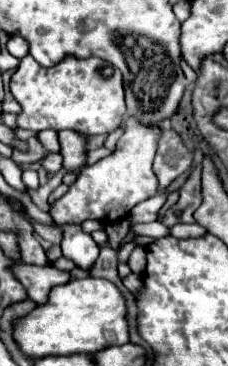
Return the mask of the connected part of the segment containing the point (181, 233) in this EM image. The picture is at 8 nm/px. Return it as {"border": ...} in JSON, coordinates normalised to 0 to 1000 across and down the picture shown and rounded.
{"border":[[[768,612],[759,623],[741,623],[741,634],[768,650],[846,650],[899,639],[899,628],[873,612]]]}

